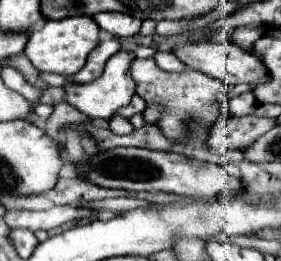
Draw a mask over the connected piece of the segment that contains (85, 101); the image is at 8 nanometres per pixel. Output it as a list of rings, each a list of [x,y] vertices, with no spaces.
[[[121,50],[121,52],[113,54],[107,60],[105,72],[95,82],[91,82],[91,84],[73,84],[73,82],[67,82],[65,84],[65,92],[67,92],[65,100],[71,106],[75,106],[77,110],[81,110],[83,114],[87,114],[89,118],[105,118],[105,120],[109,120],[117,112],[117,108],[127,106],[131,102],[133,94],[135,94],[137,84],[135,84],[133,76],[131,76],[131,62],[133,62],[133,58],[135,58],[133,52],[123,52]]]

